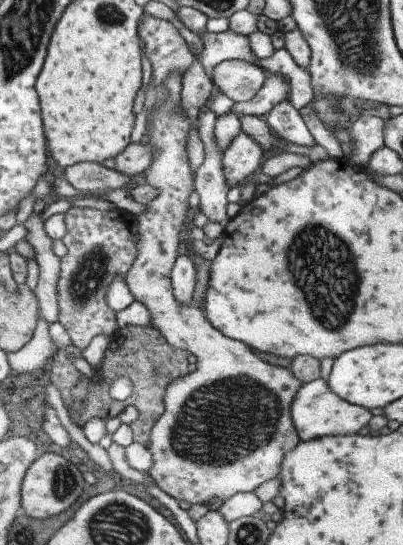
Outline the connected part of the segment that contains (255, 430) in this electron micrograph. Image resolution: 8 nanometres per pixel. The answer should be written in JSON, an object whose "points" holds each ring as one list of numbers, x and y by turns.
{"points":[[158,101,158,107,155,110,150,110,148,112,148,117,146,118,147,130,149,130,150,139,148,142,153,146,155,150,155,158,153,158,153,164,144,172,144,182,155,186,159,190,159,196,151,201,151,204,147,205,147,210,136,218,136,230,139,236,137,240,137,250,139,250,139,256,135,260,135,264,129,270,129,274,126,276,126,281,128,282,129,288,133,291,135,298,140,303,147,306,148,311,151,312,153,316,153,322,151,325,161,334,164,338,174,347,182,348,183,351,189,351,193,354,194,361,196,363,196,369,192,373,188,373,187,376,182,376,174,380,169,386,164,398,164,404,166,405,166,411,162,414,161,418,155,423,153,427,153,432,150,436,150,442,148,447,153,454,153,468,149,475,154,479,154,483,162,491,172,496,177,501,183,500,189,502,190,504,208,504,209,500,215,500,221,498,221,500,229,500,232,496,237,493,249,492,257,490,264,482,273,480,273,478,278,478,283,470,283,463,285,462,285,456,289,456,289,452,293,452,293,449,302,441,295,426,293,426,293,418,291,418,291,404,293,404,293,398,295,394,301,392,301,385,303,382,293,374,292,369,289,367,275,366,261,360,253,350,251,346,247,346,245,342,235,340,231,337,225,336,224,333,215,328,211,321,208,320,204,309,195,306,183,306,179,300,177,300,176,292,173,288,172,283,172,270,176,266,177,256,179,256,179,246,181,246,181,241,186,235,188,230,189,222,194,211,191,210,191,202,189,202,189,194,193,194,196,191,196,171,191,168,191,160,189,160,189,152,187,152,187,146,189,146,189,136,191,136,191,130,193,130,193,122,189,118,189,114,181,108,181,105,173,106,171,108,169,104]]}

